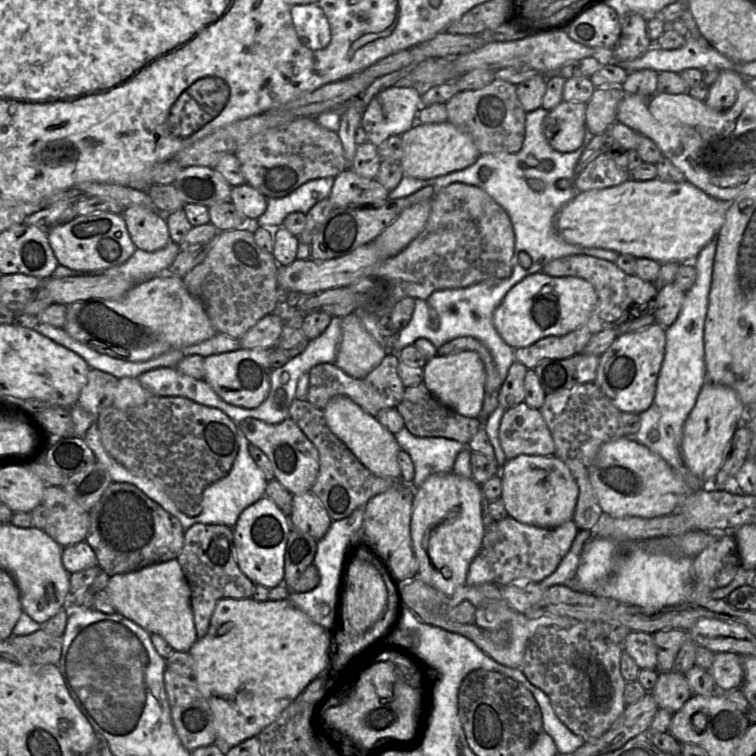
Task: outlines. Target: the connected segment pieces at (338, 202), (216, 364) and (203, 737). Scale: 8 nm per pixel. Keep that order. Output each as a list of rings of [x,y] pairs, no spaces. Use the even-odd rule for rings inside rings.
[[[346,168],[334,178],[329,199],[334,207],[376,206],[389,199],[389,193],[376,178],[365,178]]]
[[[239,349],[204,358],[205,378],[226,403],[244,409],[257,408],[266,400],[271,387],[269,354],[271,349]]]
[[[166,668],[163,674],[164,688],[167,694],[172,723],[181,744],[189,752],[216,743],[217,734],[213,724],[212,712],[208,701],[202,695],[195,680],[181,676]]]

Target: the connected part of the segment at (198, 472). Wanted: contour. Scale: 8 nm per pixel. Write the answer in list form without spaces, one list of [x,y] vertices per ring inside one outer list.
[[[152,396],[146,403],[125,410],[109,406],[97,416],[97,425],[105,450],[118,463],[155,482],[173,500],[177,508],[190,517],[201,513],[203,491],[229,473],[239,449],[238,424],[221,410],[201,405],[185,397]]]

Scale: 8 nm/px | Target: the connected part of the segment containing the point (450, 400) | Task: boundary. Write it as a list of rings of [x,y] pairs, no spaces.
[[[464,351],[448,356],[435,356],[423,367],[423,384],[445,406],[462,416],[477,418],[484,399],[485,371],[475,351]]]

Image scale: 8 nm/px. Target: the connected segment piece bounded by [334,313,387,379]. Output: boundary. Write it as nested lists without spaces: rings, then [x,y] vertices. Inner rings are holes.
[[[355,313],[342,318],[342,338],[334,364],[355,379],[365,378],[387,355]]]

